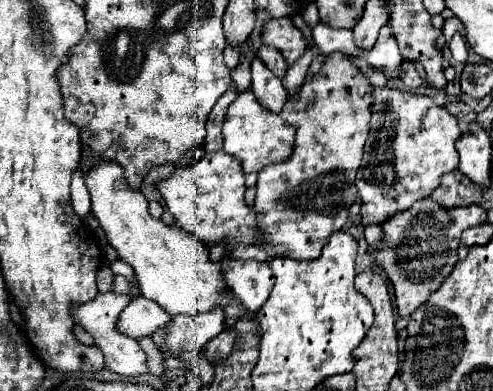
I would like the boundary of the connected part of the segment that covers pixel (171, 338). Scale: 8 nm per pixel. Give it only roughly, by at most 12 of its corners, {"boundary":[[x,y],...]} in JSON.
{"boundary":[[223,310],[177,314],[161,352],[201,354],[223,332]]}

